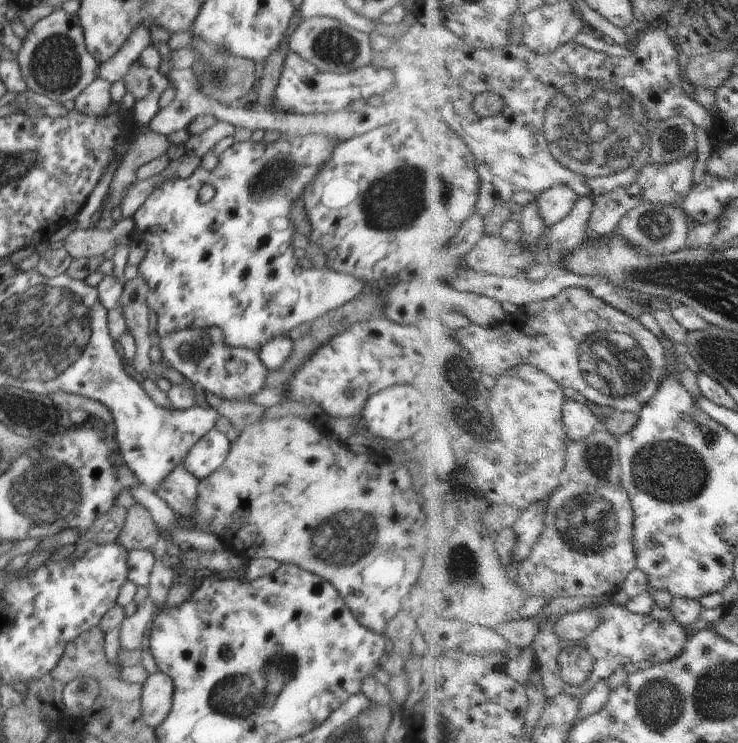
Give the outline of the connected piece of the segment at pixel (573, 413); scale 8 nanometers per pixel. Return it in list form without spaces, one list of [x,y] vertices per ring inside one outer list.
[[[573,399],[566,401],[565,423],[570,439],[574,441],[589,439],[596,431],[603,428],[603,422],[590,406]]]

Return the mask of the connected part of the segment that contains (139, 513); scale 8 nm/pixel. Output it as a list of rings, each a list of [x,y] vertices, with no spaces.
[[[136,503],[128,510],[126,522],[120,530],[117,543],[127,550],[151,550],[159,538],[158,527],[150,512],[142,504]]]

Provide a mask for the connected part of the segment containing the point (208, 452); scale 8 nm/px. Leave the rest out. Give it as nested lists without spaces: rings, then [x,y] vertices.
[[[210,430],[190,448],[184,460],[184,468],[200,481],[213,474],[228,458],[231,443],[224,433]]]

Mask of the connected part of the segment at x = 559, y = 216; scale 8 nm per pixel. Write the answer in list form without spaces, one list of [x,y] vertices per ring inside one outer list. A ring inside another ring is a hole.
[[[560,183],[544,192],[540,198],[541,211],[551,228],[572,214],[582,196],[569,184]]]

